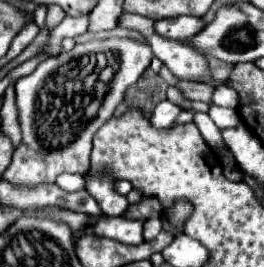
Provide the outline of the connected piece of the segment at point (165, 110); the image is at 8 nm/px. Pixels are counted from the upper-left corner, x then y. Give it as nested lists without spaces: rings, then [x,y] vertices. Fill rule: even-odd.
[[[163,100],[163,102],[159,102],[155,106],[155,110],[151,114],[151,122],[157,128],[165,128],[165,126],[171,126],[181,112],[183,112],[181,106],[177,106],[177,104],[169,102],[169,100]]]

